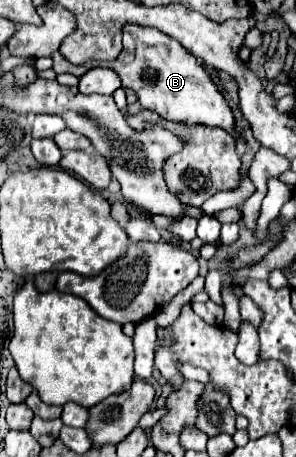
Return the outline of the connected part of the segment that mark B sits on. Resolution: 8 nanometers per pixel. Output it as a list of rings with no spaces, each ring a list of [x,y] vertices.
[[[126,24],[122,28],[120,56],[114,62],[106,62],[104,66],[112,68],[120,76],[124,88],[136,90],[140,104],[146,110],[158,112],[168,120],[220,126],[230,134],[236,134],[228,100],[218,92],[204,66],[192,54],[184,52],[184,46],[180,46],[174,38],[162,34],[160,30]]]

